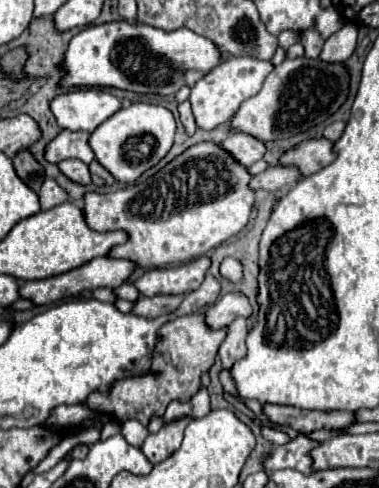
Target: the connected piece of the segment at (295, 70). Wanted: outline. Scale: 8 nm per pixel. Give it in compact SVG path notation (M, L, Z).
M306 56L292 60L286 58L268 74L262 90L240 106L232 118L232 126L234 130L246 132L264 142L290 138L318 126L328 116L338 112L348 98L348 88L350 74L344 64L328 64L322 60L310 60Z

